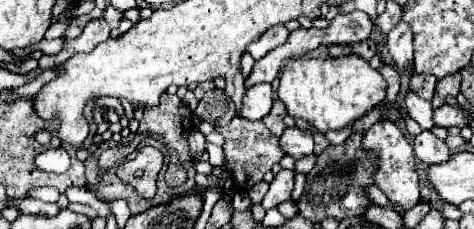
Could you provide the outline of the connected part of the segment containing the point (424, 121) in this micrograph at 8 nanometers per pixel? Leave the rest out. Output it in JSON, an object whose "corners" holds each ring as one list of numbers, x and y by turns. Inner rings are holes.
{"corners":[[406,92,404,104,406,104,408,114,410,114,424,130,430,130,430,128,434,126,434,122,432,122,432,112,434,112,434,108,432,108,430,102,422,100,422,98,420,98,418,94,414,94,414,92]]}

